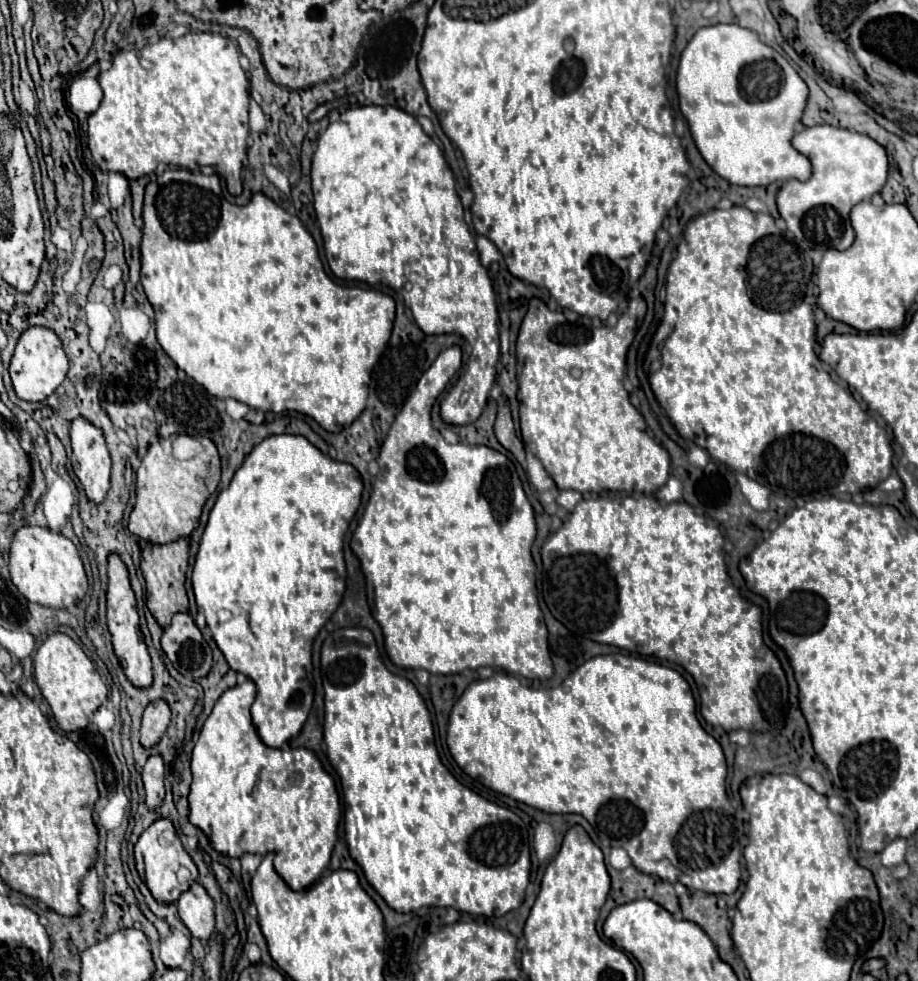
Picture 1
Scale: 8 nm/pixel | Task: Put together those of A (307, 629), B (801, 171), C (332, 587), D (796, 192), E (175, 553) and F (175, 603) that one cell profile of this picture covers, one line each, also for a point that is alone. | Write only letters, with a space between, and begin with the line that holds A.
A C
B
D
E F

